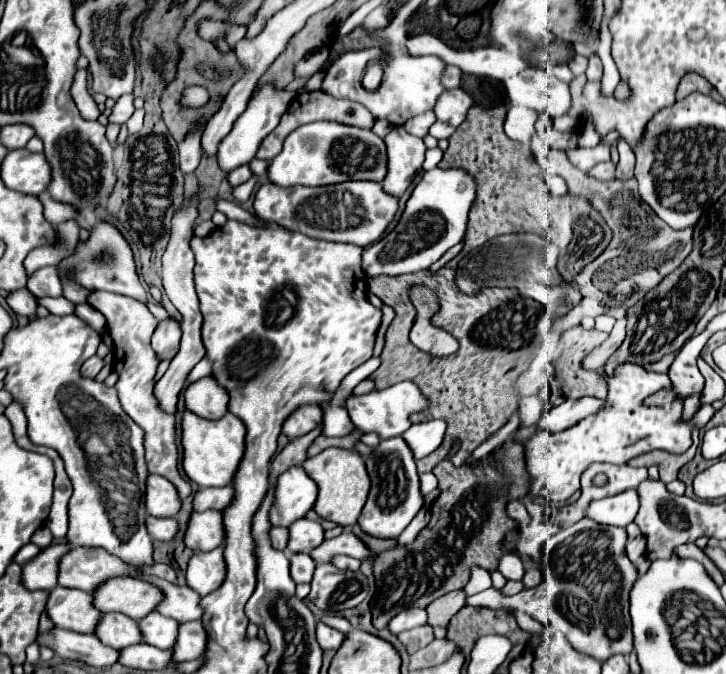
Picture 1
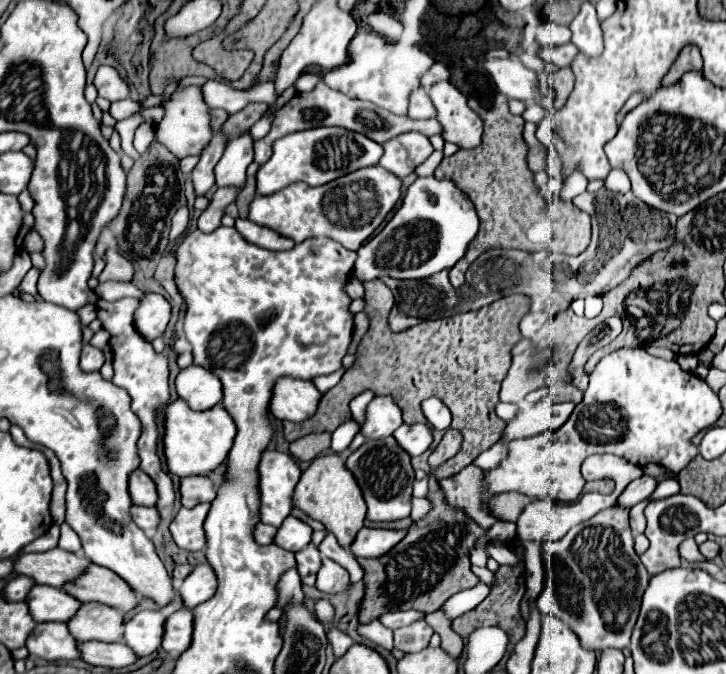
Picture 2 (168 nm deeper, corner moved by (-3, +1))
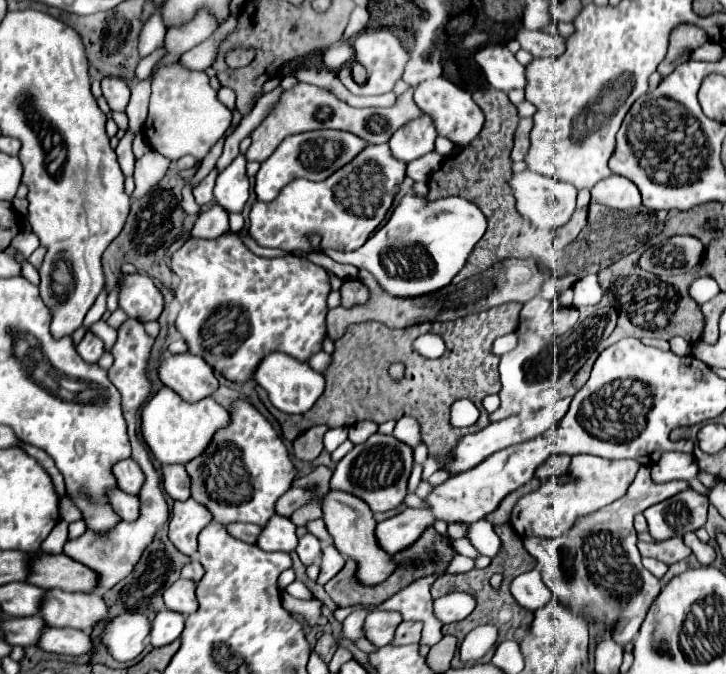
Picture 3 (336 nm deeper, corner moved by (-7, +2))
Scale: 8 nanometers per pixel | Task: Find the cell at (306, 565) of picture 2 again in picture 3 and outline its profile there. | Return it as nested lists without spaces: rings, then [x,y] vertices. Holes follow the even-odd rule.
[[[304,535],[296,547],[296,553],[300,557],[300,561],[308,567],[312,565],[320,555],[322,555],[322,543],[314,537],[314,535]]]

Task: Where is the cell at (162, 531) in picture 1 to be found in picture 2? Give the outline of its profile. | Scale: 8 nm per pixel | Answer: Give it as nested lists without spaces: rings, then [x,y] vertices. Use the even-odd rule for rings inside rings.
[[[132,504],[132,508],[130,508],[130,516],[134,518],[136,526],[142,528],[142,530],[156,528],[158,522],[160,522],[158,512],[154,512],[154,508],[146,508],[146,506],[136,506],[136,504]]]

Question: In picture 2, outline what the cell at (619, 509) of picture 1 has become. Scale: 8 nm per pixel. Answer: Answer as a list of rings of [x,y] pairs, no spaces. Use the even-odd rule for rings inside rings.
[[[644,474],[644,476],[636,478],[636,480],[630,482],[630,486],[622,492],[622,496],[618,498],[618,504],[626,506],[626,508],[632,508],[634,504],[638,504],[638,502],[642,502],[644,498],[648,498],[648,496],[654,492],[656,484],[658,484],[658,480],[656,480],[654,476],[650,476],[650,474]]]

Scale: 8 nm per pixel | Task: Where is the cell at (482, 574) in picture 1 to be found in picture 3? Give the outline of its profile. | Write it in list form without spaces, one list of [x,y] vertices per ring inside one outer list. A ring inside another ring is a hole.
[[[462,537],[462,539],[452,539],[450,545],[452,548],[461,555],[466,557],[472,557],[472,559],[478,559],[480,557],[480,551],[470,543],[468,537]]]

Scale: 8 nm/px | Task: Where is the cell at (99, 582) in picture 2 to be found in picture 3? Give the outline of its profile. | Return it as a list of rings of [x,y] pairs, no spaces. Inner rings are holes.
[[[44,555],[34,559],[30,583],[42,589],[62,589],[68,593],[88,593],[98,589],[96,571],[70,559],[68,555]]]

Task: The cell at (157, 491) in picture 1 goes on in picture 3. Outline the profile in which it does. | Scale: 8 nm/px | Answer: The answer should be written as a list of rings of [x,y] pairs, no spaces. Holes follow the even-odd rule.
[[[124,459],[124,461],[116,463],[114,477],[118,481],[118,487],[130,495],[138,495],[138,491],[142,489],[142,483],[144,483],[142,469],[138,467],[138,463],[134,463],[134,459]]]

